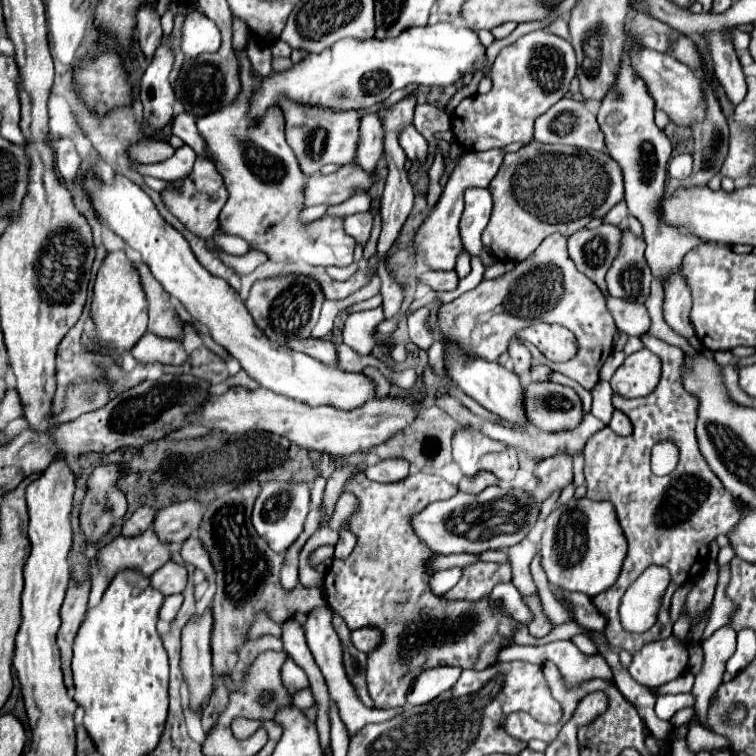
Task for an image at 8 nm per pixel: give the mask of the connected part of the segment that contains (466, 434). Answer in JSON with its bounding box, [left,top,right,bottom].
[452,425,518,481]

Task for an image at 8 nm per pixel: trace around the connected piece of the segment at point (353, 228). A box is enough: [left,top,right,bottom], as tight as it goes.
[344,211,372,245]

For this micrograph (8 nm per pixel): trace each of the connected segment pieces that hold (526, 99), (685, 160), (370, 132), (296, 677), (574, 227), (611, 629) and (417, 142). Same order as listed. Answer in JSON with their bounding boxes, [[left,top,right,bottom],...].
[[452,31,576,151],[668,153,692,179],[352,113,384,173],[282,657,308,693],[482,141,624,261],[584,335,742,653],[400,125,428,165]]

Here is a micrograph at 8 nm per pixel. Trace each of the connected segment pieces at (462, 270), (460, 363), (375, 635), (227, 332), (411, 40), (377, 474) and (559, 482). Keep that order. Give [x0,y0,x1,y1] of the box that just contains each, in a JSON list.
[[454,249,470,277],[448,349,528,427],[352,627,380,653],[84,173,376,411],[250,23,488,117],[364,459,408,483],[534,455,572,501]]

